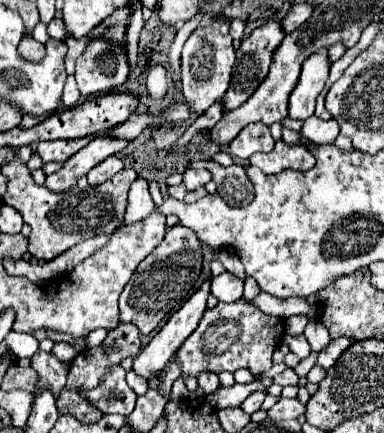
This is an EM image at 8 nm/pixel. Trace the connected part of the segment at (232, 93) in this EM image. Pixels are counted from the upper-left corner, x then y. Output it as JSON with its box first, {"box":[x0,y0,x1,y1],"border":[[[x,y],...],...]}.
{"box":[221,21,285,111],"border":[[[271,21],[271,23],[255,29],[247,39],[241,41],[241,45],[237,49],[237,59],[235,59],[233,75],[231,75],[231,87],[227,89],[227,95],[221,97],[223,111],[237,109],[239,105],[243,105],[251,97],[251,91],[255,91],[255,87],[259,87],[263,77],[267,75],[267,69],[271,65],[271,55],[273,55],[275,47],[279,47],[283,37],[285,37],[285,33],[281,29],[281,23],[279,21]]]}

